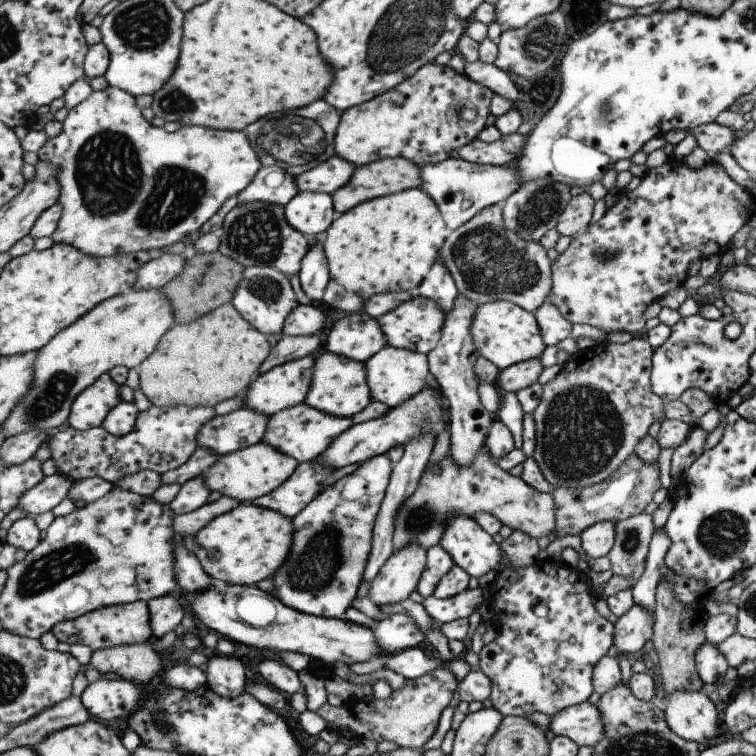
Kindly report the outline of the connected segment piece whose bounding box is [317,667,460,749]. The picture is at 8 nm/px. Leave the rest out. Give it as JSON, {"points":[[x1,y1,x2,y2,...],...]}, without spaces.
{"points":[[441,667,421,678,409,679,407,686,391,693,387,700,376,700,367,696,355,700,355,696,343,706,325,703,317,712,339,730,348,730,360,739,369,738,377,742,388,740,399,747,421,749,437,732,443,710,451,704,460,680,447,667]]}

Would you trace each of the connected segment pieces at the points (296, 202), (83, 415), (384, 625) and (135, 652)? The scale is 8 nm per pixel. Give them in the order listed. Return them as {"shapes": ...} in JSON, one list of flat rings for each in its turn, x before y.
{"shapes":[[[301,191,285,207,289,224,307,237,327,232,338,217,332,194]],[[110,372,105,373,76,398,68,422,80,431,101,427,108,414,121,402,122,385]],[[395,612,379,621,374,628,384,654,389,657,396,652,420,646,427,639,418,622,405,613]],[[154,642,109,647,94,651,90,665,101,675,113,672,113,674,118,674,121,679,133,681,137,685,149,684,163,670,163,664,165,664,159,651,160,649,155,646]]]}

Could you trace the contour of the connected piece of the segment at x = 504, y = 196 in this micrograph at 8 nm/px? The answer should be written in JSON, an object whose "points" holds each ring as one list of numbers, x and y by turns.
{"points":[[451,157,444,162,428,164,421,168,424,178,422,189,436,200,441,219,446,220,448,227,453,231,469,222,484,208,503,205,522,187,522,176,517,163,501,166,476,165,468,160]]}

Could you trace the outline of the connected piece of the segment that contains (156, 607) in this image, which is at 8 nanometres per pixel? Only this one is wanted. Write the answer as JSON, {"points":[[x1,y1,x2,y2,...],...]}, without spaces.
{"points":[[178,592,151,599,147,603,150,606,156,639,175,630,185,616,185,608,183,608,183,602,178,598]]}

